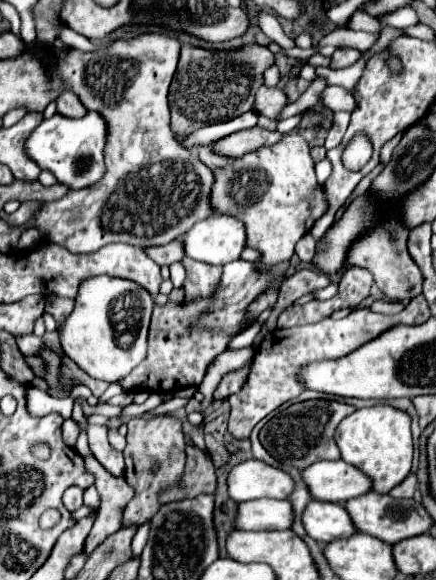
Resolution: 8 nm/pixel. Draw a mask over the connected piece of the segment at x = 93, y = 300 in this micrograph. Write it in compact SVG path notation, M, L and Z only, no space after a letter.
M98 275L84 281L74 311L60 329L60 343L66 353L92 379L116 383L146 359L148 327L154 299L132 281Z

